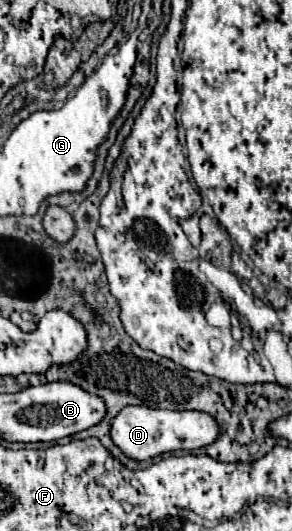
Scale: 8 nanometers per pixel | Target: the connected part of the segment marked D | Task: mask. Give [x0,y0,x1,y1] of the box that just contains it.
[110,406,222,460]

